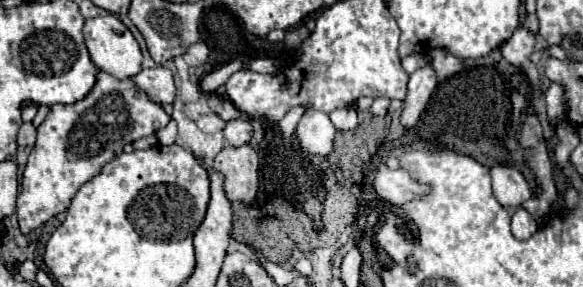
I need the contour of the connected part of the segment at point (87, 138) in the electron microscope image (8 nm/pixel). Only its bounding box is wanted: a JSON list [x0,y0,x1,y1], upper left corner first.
[18,71,170,233]

